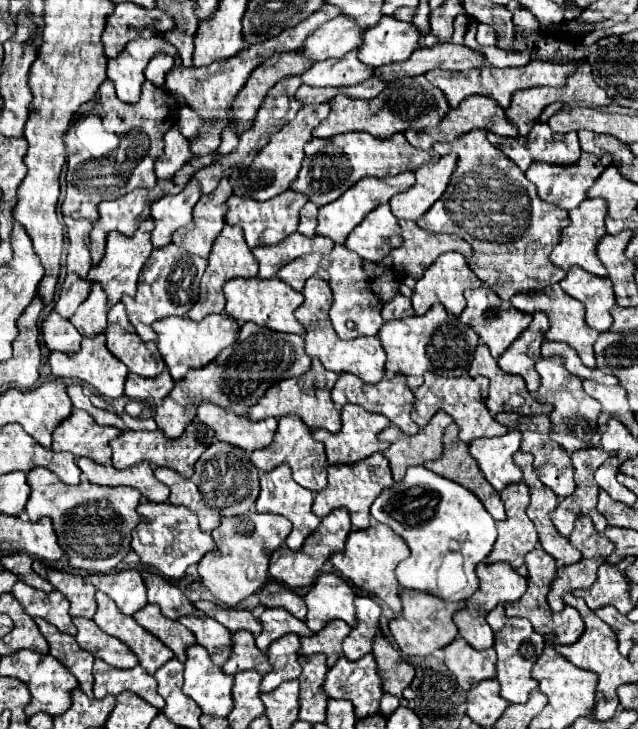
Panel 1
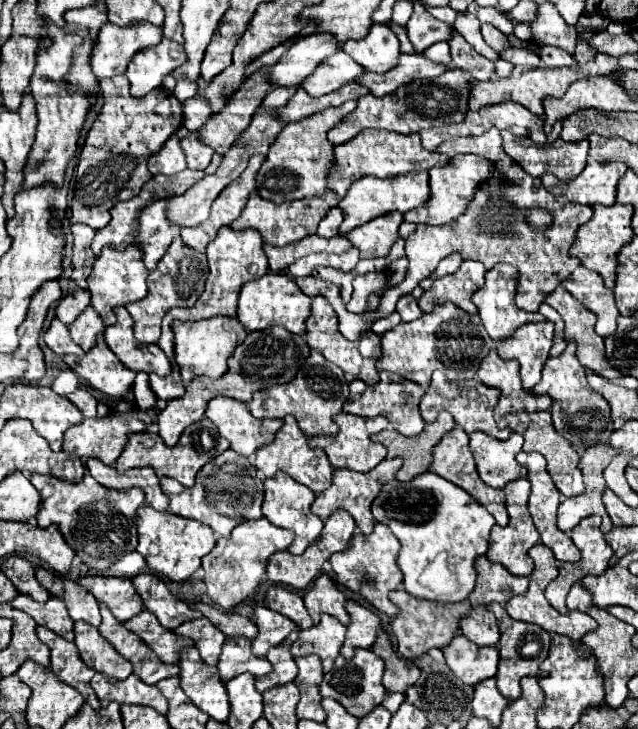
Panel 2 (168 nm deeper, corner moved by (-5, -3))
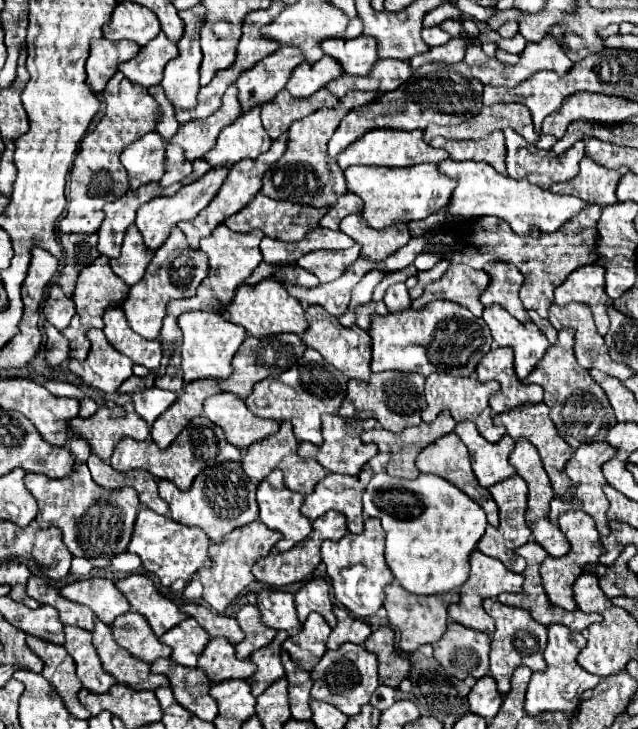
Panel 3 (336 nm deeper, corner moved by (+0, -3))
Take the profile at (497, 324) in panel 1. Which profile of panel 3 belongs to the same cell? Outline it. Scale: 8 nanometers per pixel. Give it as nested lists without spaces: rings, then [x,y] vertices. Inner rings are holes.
[[[489,262],[483,268],[489,274],[489,286],[481,294],[483,306],[489,304],[501,304],[511,316],[515,316],[519,322],[529,322],[529,314],[519,298],[519,288],[523,284],[523,276],[515,266],[503,264],[503,262]]]

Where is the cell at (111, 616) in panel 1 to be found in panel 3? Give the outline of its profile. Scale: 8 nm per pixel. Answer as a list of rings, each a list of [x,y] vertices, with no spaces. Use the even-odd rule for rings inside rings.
[[[95,620],[93,646],[97,648],[103,668],[121,684],[127,684],[135,690],[155,690],[169,682],[167,676],[153,674],[147,662],[137,660],[131,652],[125,652],[125,648],[115,644],[111,628],[101,620]]]

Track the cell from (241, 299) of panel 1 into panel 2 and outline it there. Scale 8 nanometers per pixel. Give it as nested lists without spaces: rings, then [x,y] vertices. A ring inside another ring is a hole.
[[[264,274],[258,280],[250,280],[242,286],[238,298],[238,320],[242,326],[250,330],[266,330],[268,326],[284,326],[292,334],[304,334],[304,322],[310,316],[312,298],[302,294],[296,282],[288,274]]]

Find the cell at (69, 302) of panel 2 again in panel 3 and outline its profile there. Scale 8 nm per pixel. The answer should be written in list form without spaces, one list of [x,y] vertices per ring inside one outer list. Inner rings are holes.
[[[51,286],[49,290],[49,298],[43,306],[43,312],[45,312],[45,318],[57,328],[57,330],[63,330],[69,326],[71,318],[75,316],[77,308],[73,304],[73,300],[69,296],[65,296],[61,292],[61,286]]]

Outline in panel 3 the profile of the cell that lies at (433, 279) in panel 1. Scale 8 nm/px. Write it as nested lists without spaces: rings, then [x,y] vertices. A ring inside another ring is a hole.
[[[451,264],[451,268],[439,280],[425,286],[423,296],[413,300],[413,308],[421,310],[431,300],[451,300],[465,306],[475,316],[481,316],[483,304],[479,302],[479,296],[487,284],[489,276],[483,270],[475,270],[467,264]]]

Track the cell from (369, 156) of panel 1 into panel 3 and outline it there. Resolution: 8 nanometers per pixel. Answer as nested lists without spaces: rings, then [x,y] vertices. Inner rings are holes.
[[[377,128],[377,130],[369,130],[363,138],[355,140],[351,146],[345,148],[345,152],[341,152],[337,156],[337,164],[341,170],[345,170],[351,164],[363,164],[363,166],[387,166],[387,168],[407,168],[407,166],[415,166],[415,164],[437,164],[441,160],[445,160],[449,154],[443,150],[435,150],[429,144],[423,142],[423,132],[421,130],[413,130],[413,132],[403,132],[403,130],[389,130],[389,128]]]

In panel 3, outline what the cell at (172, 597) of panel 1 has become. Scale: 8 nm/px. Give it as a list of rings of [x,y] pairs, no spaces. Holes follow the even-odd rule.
[[[131,574],[117,582],[117,588],[125,594],[133,612],[143,614],[149,620],[149,626],[157,636],[163,636],[167,630],[177,626],[181,620],[189,618],[177,608],[169,598],[161,596],[149,576]]]

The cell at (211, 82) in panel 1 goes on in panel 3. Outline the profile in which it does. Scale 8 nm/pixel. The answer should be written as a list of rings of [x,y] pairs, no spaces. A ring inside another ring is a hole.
[[[167,150],[167,170],[161,178],[161,186],[169,186],[175,182],[181,182],[193,172],[193,162],[185,160],[185,154],[181,150]]]

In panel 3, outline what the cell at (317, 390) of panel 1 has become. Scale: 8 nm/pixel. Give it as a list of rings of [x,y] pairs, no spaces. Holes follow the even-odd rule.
[[[307,348],[301,360],[291,370],[287,370],[277,378],[261,380],[253,388],[253,394],[245,400],[245,404],[259,418],[291,420],[297,440],[307,440],[321,446],[321,440],[323,440],[321,416],[333,414],[339,410],[345,398],[345,390],[347,390],[347,378],[329,362],[325,362],[325,358],[317,350]]]

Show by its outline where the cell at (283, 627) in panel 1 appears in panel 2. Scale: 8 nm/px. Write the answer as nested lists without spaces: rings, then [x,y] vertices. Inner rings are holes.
[[[266,606],[254,608],[254,624],[258,628],[258,636],[252,640],[252,652],[256,656],[266,656],[270,648],[278,646],[292,630],[296,630],[292,620],[286,620],[286,616]]]

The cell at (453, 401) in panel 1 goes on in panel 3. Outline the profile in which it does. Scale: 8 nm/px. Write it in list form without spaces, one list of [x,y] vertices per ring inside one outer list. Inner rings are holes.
[[[433,374],[425,380],[425,400],[427,400],[427,408],[421,412],[421,416],[435,416],[441,410],[449,410],[455,422],[475,422],[479,434],[489,440],[489,442],[499,442],[505,434],[503,426],[495,426],[491,420],[491,410],[489,410],[489,396],[493,392],[497,392],[499,384],[497,382],[477,382],[471,378],[455,378],[455,376],[447,376],[447,374]]]

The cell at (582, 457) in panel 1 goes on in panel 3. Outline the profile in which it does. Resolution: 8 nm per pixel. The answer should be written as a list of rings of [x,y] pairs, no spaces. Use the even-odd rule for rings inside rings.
[[[593,442],[593,444],[585,444],[585,446],[579,446],[575,450],[575,454],[571,456],[571,460],[567,462],[565,466],[565,472],[567,476],[573,482],[573,489],[568,490],[565,494],[556,494],[550,503],[548,518],[552,522],[557,522],[559,516],[562,513],[568,511],[583,510],[587,512],[589,516],[593,516],[595,524],[597,524],[597,532],[601,536],[607,536],[609,534],[609,526],[607,526],[607,518],[605,518],[605,512],[609,508],[609,502],[603,494],[603,484],[605,484],[605,478],[601,474],[601,464],[607,462],[611,456],[615,454],[615,448],[611,448],[607,442]]]

